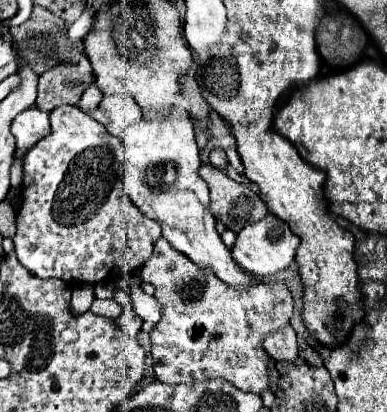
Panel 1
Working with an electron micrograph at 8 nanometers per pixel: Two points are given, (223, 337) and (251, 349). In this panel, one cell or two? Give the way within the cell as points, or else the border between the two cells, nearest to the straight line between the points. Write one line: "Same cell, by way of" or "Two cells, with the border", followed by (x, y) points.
Same cell, by way of (237, 342)

